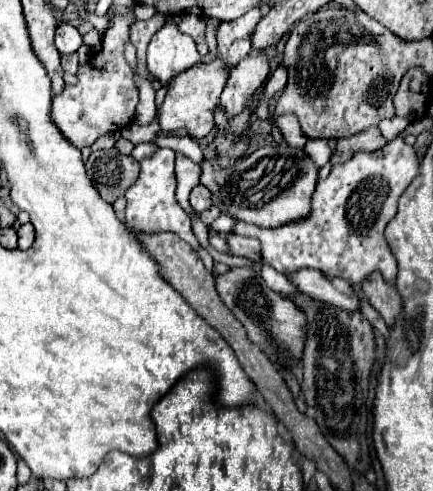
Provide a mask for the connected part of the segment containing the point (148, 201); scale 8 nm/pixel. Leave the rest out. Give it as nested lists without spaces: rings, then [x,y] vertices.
[[[158,149],[152,157],[140,161],[140,177],[138,181],[126,191],[126,225],[130,229],[138,229],[142,233],[176,233],[182,241],[186,241],[194,251],[202,245],[196,239],[190,217],[184,213],[180,203],[174,197],[176,191],[176,175],[174,175],[174,151],[172,149]]]

